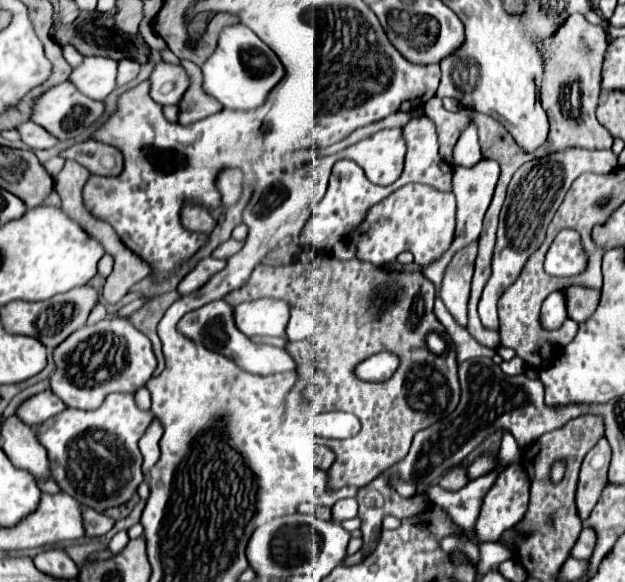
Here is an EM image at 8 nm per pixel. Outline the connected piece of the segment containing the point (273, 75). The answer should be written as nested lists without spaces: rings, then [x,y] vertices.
[[[233,24],[225,26],[219,32],[217,50],[203,64],[203,76],[205,90],[215,96],[225,108],[251,110],[265,102],[267,94],[285,76],[285,68],[277,54],[253,30],[243,24]]]

